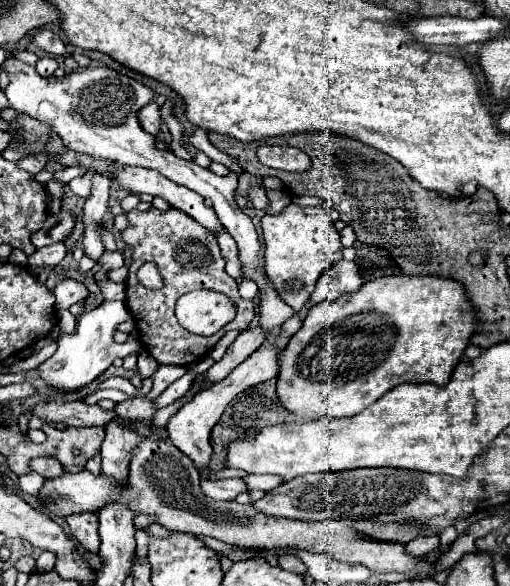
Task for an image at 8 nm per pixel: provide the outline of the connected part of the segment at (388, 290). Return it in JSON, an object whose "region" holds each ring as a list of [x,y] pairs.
{"region":[[[408,274],[376,278],[366,282],[358,292],[310,308],[302,328],[290,338],[280,358],[278,398],[288,410],[306,418],[350,418],[398,384],[432,382],[444,386],[470,344],[470,338],[476,334],[476,328],[478,320],[464,292],[464,284],[456,284],[456,280]]]}

